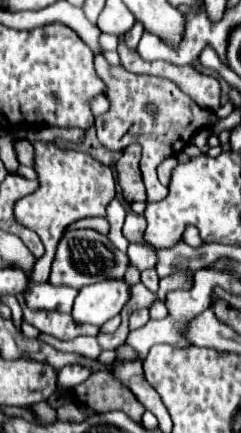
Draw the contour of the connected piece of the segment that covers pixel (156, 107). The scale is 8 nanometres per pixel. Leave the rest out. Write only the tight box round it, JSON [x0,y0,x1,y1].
[94,54,220,202]

